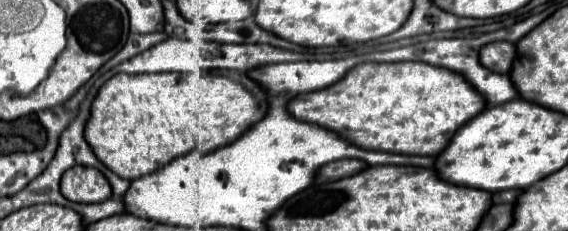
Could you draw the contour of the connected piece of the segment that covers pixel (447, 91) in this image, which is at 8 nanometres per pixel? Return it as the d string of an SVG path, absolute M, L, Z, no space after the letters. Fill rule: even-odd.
M418 61L367 62L349 69L341 81L327 89L293 97L287 109L297 121L335 131L355 147L435 157L461 125L485 109L485 103L453 71Z

